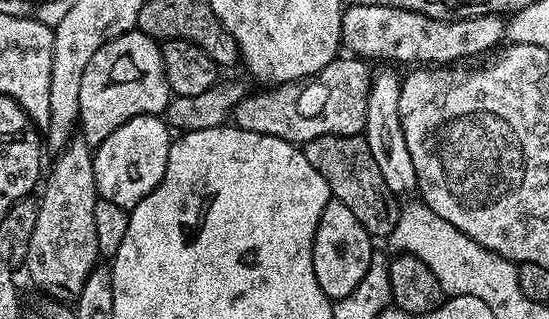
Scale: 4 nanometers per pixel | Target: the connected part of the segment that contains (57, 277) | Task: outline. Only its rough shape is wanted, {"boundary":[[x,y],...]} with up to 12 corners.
{"boundary":[[69,140],[40,188],[24,271],[73,302],[100,260],[91,145]]}

